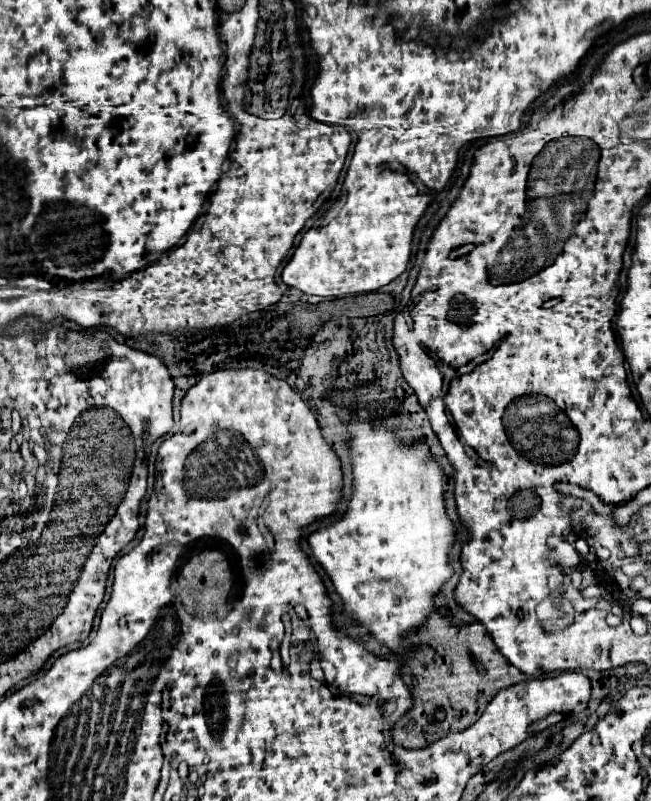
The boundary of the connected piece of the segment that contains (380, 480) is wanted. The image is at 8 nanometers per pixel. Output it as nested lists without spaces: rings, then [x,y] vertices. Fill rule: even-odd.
[[[350,421],[348,429],[352,433],[350,455],[354,467],[354,493],[348,513],[334,525],[312,533],[308,543],[314,557],[334,581],[346,613],[358,619],[362,627],[372,629],[372,635],[380,643],[392,651],[400,651],[404,631],[424,625],[426,617],[432,613],[438,587],[452,577],[448,551],[454,543],[454,525],[446,517],[442,497],[444,471],[432,459],[426,443],[402,445],[396,437],[398,433],[386,425],[372,427],[368,421]]]

